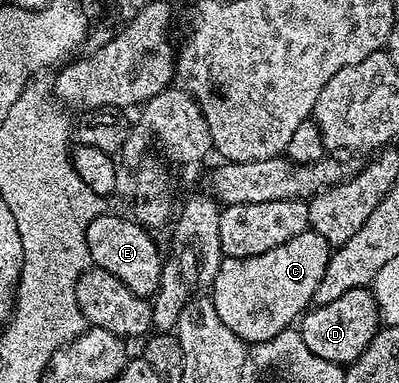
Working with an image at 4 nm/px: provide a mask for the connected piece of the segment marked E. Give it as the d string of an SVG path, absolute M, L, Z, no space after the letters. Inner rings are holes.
M105 214L91 220L84 243L87 255L95 267L104 268L114 274L114 278L126 282L126 286L130 286L134 294L151 298L160 288L165 261L165 257L160 256L160 248L152 236L155 235L135 219L127 220L124 216Z

